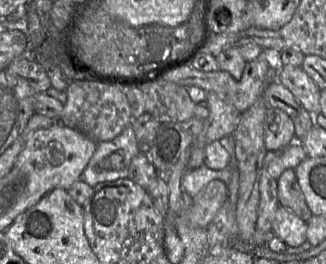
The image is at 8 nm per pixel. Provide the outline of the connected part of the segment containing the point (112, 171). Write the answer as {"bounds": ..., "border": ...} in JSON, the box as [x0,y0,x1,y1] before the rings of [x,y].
{"bounds":[81,125,139,188],"border":[[[133,125],[127,126],[120,135],[111,141],[97,143],[97,148],[88,165],[81,175],[81,180],[94,188],[97,184],[106,181],[115,181],[129,177],[129,167],[134,157],[139,155]]]}

